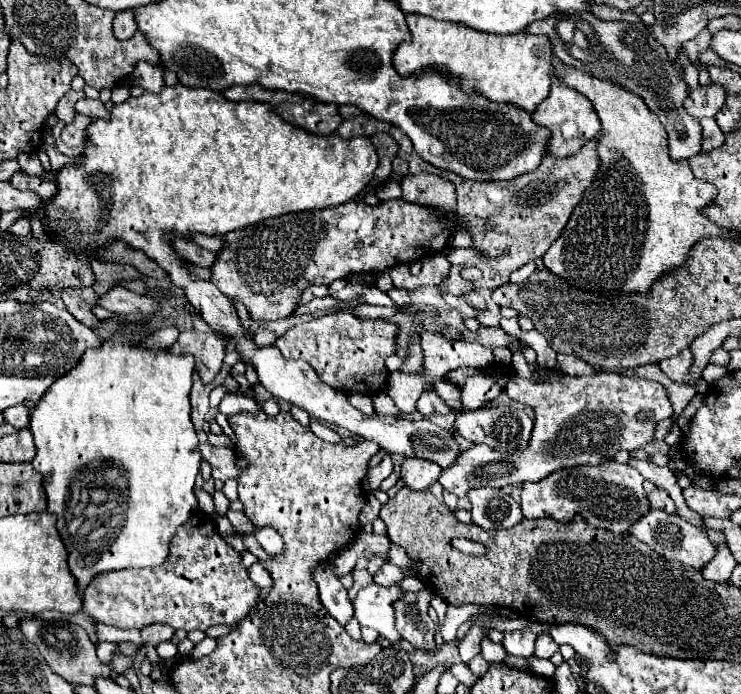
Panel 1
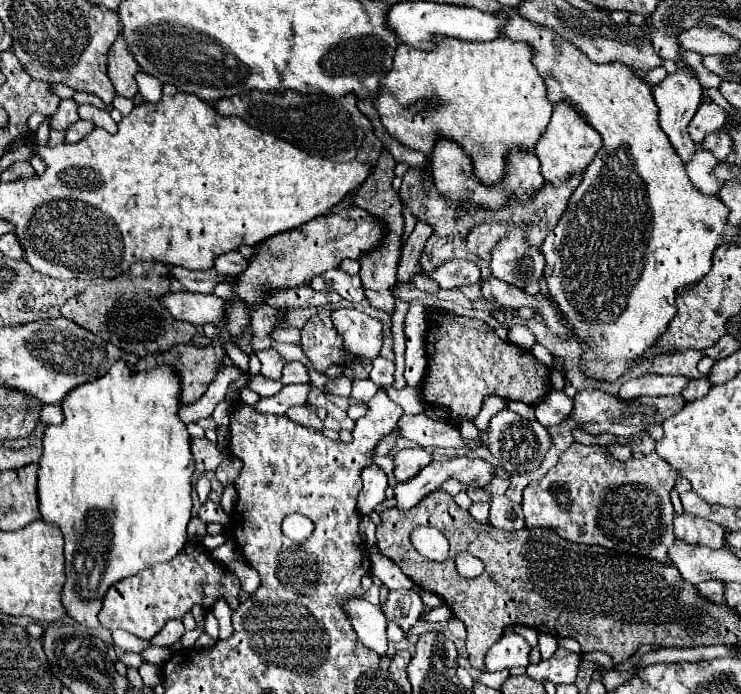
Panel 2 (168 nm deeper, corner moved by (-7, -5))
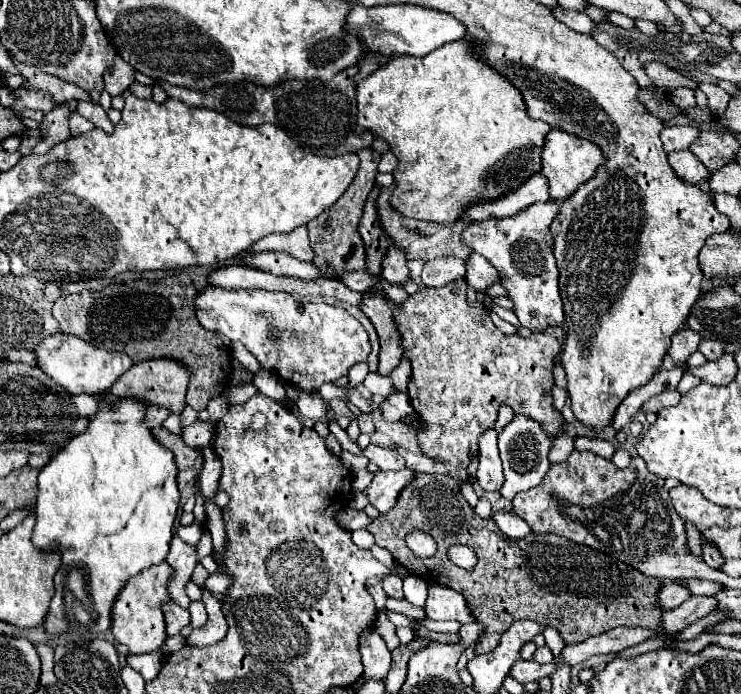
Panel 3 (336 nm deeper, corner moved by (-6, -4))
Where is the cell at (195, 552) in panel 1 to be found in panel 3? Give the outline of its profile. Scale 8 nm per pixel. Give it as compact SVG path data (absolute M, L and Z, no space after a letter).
M165 561L141 571L137 577L129 579L127 585L117 595L117 601L111 611L111 631L119 643L125 643L131 653L149 653L157 651L167 635L165 635L165 619L163 619L163 603L171 601L169 595L169 579L175 569Z

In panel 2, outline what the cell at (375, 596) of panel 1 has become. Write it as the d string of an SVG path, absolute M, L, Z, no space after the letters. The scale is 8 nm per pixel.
M414 588L390 592L384 606L388 620L394 620L404 632L408 632L414 626L422 610L424 610L424 604L418 592L414 592Z

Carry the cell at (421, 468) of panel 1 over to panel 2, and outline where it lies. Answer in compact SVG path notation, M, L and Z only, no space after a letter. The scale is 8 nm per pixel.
M406 448L394 454L394 478L398 482L412 478L412 474L418 474L422 466L428 466L432 462L430 452L424 448Z

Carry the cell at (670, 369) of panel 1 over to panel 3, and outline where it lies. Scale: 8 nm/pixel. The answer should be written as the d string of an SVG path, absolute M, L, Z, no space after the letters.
M681 329L671 337L671 347L667 351L667 355L675 361L675 365L683 365L687 363L689 355L697 351L697 345L701 341L699 333L693 333L691 329Z

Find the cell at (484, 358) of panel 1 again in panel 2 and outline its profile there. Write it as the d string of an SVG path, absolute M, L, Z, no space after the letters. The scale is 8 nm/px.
M384 386L382 388L396 404L400 404L404 408L406 414L420 414L424 412L424 406L422 406L422 398L418 398L418 386L416 388L402 388L402 390L396 390L394 386Z

